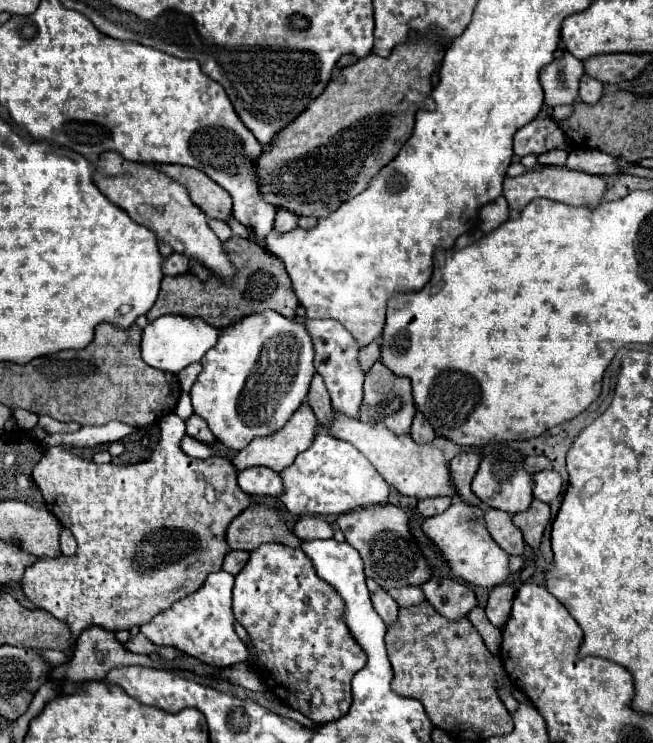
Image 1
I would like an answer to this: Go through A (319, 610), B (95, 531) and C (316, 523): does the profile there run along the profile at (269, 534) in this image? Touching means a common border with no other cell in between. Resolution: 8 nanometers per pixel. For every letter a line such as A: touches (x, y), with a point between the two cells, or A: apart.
A: touches (276, 543)
B: touches (231, 522)
C: touches (297, 537)

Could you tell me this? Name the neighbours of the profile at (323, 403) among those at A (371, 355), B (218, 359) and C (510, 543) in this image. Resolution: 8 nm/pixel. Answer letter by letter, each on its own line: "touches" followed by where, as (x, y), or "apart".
A: apart
B: touches (308, 386)
C: apart

